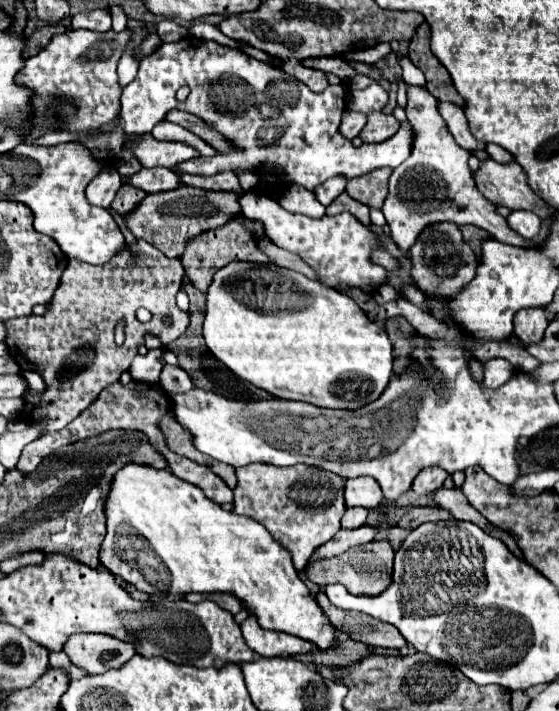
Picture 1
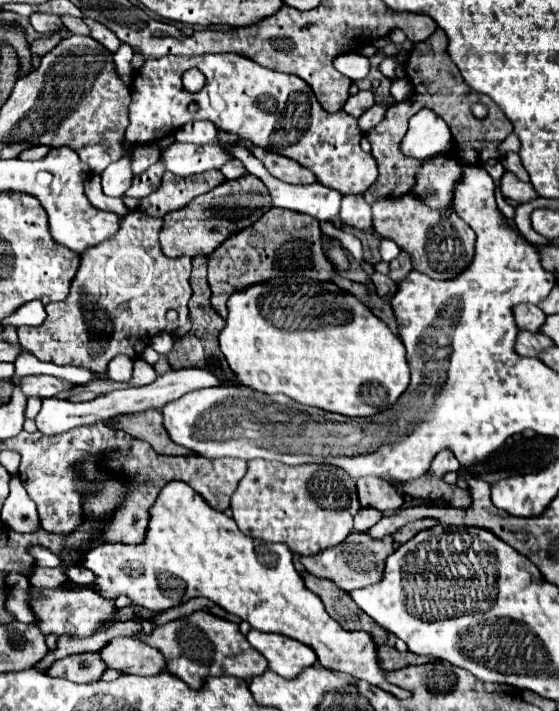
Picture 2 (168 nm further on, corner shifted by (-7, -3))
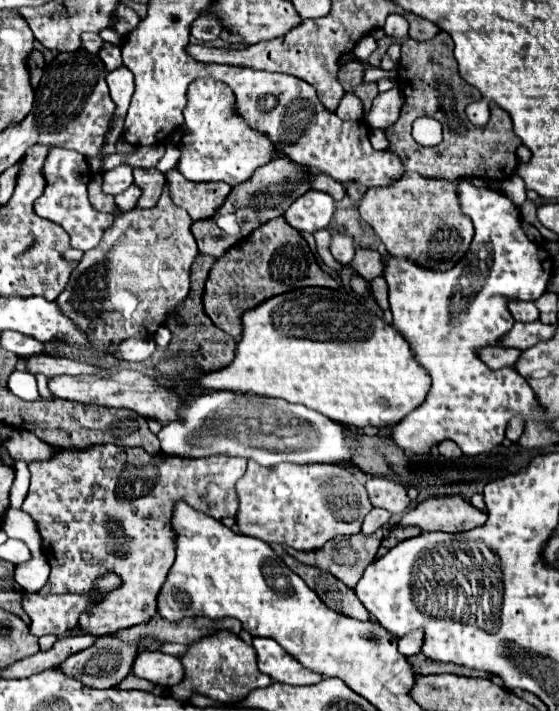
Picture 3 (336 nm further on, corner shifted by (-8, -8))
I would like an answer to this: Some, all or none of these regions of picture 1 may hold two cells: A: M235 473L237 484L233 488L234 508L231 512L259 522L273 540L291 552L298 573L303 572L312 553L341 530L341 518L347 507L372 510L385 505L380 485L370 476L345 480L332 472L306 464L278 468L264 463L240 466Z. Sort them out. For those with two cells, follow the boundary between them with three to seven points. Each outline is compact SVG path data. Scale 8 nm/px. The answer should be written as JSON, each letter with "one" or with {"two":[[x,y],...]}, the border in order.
{"A":{"two":[[346,480],[343,495],[344,503],[347,506]]}}

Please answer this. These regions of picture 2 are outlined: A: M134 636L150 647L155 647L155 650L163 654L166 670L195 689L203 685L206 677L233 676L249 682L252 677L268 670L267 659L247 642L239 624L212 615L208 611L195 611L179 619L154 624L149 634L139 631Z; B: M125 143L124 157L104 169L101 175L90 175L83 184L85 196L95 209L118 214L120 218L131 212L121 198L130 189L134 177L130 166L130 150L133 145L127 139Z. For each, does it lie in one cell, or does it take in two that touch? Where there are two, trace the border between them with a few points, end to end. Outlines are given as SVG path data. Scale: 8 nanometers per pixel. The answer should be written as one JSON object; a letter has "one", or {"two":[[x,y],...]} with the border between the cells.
{"A":"one","B":{"two":[[100,175],[101,190],[108,196],[121,197]]}}

